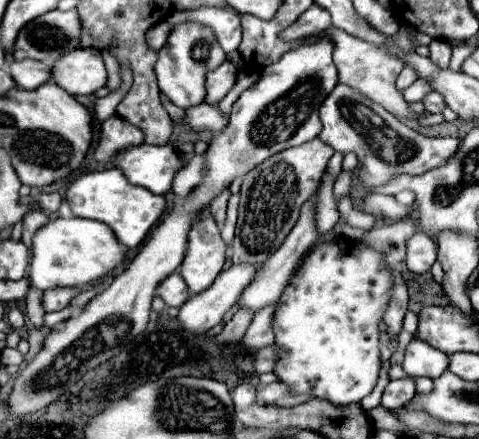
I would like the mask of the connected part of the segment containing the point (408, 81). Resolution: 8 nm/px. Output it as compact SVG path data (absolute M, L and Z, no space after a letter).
M405 66L397 78L397 90L405 90L407 86L411 86L415 80L419 78L419 74L411 68L411 66Z

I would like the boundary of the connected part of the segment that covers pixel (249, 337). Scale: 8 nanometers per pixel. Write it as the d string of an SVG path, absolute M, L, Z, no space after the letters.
M277 302L275 304L269 304L267 308L261 308L255 314L251 326L247 328L247 334L243 336L243 344L249 350L257 350L257 348L265 348L269 344L275 344L275 332L271 328L275 308L277 308Z

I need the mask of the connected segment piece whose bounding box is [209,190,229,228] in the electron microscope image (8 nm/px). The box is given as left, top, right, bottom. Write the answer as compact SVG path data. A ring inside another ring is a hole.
M229 190L221 192L221 196L217 196L211 204L211 216L215 218L215 222L219 224L219 228L223 228L223 222L225 222L225 208L227 208L227 200L229 200Z

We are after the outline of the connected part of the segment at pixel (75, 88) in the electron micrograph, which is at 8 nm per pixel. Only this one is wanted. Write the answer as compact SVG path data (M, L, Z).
M75 48L67 52L67 56L61 56L55 62L51 78L57 86L71 92L73 96L93 94L107 82L101 52L95 48Z

